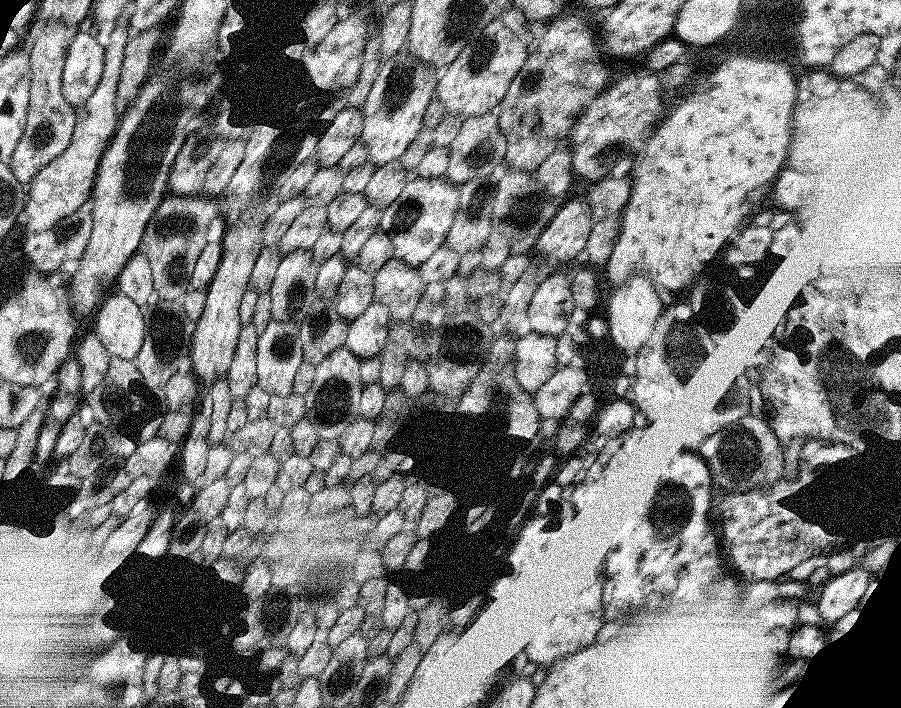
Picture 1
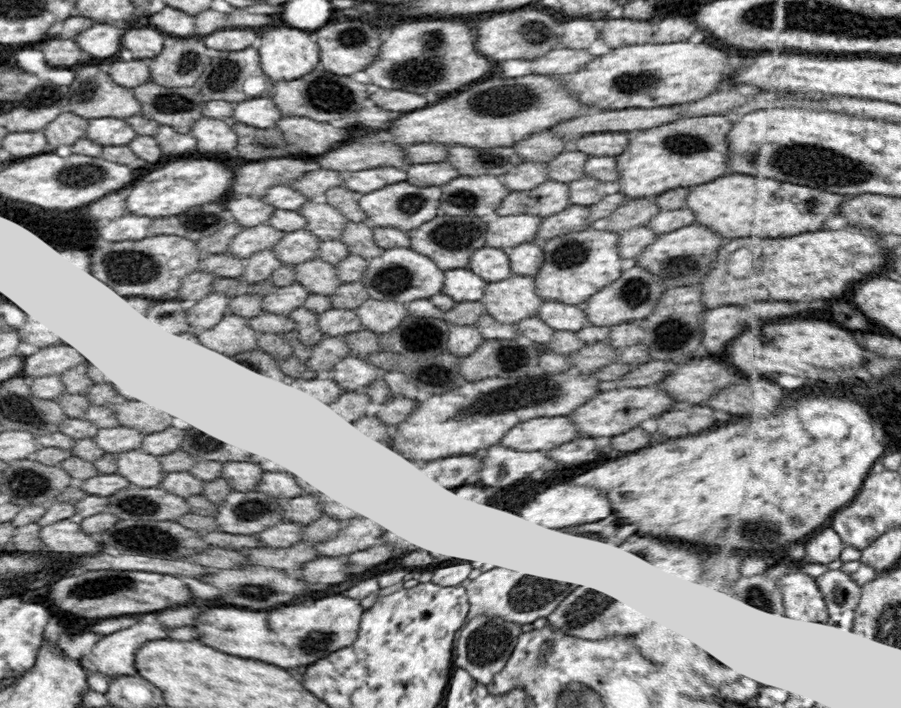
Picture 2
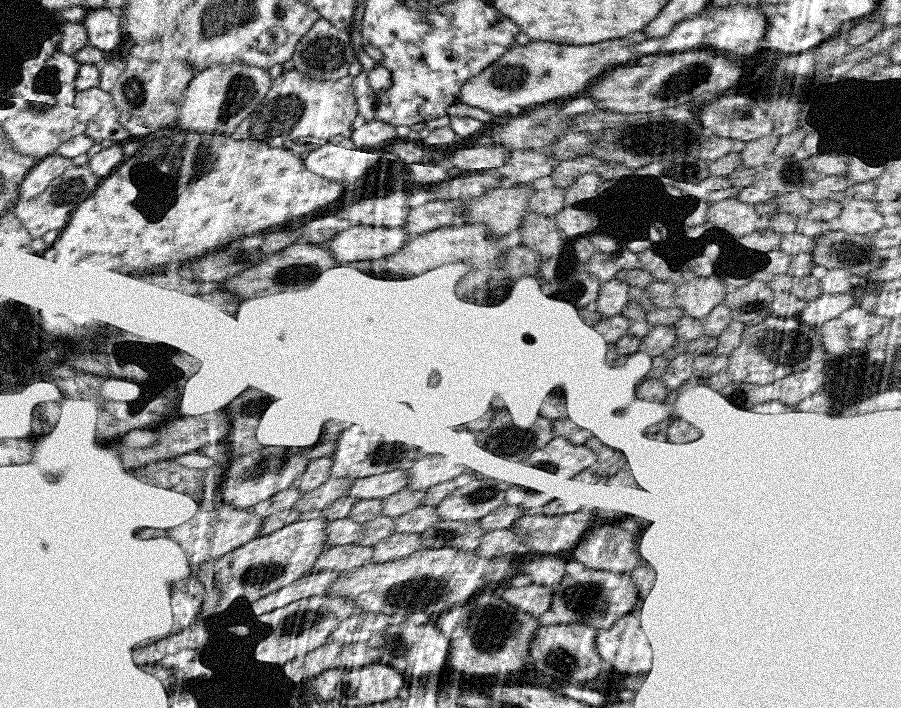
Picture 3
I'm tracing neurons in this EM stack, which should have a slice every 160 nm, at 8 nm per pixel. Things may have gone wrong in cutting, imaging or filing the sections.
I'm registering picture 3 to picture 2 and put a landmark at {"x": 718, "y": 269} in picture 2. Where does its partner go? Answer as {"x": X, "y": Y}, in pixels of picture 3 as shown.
{"x": 244, "y": 465}

